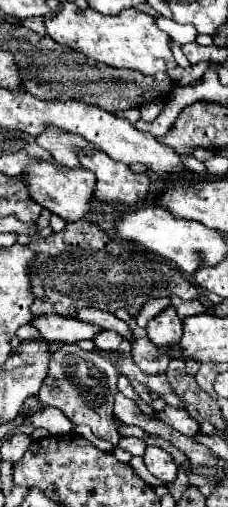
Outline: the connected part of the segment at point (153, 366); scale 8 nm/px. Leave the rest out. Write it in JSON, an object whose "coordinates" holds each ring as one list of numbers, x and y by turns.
{"coordinates":[[117,310,117,316,121,318,121,320,125,320,127,324,129,324,129,328,131,328,131,332,137,336,137,340,133,342,133,346,131,346,131,356,133,356,133,360,135,360,135,364,145,372,145,374,157,374,157,372,165,372,165,368,169,366,169,362,171,362,171,358,169,356,161,356,161,352,157,350,157,346,147,338,147,334,145,334,145,330,143,328,139,328,137,326,137,322,129,316,129,314,125,314,123,310]]}

